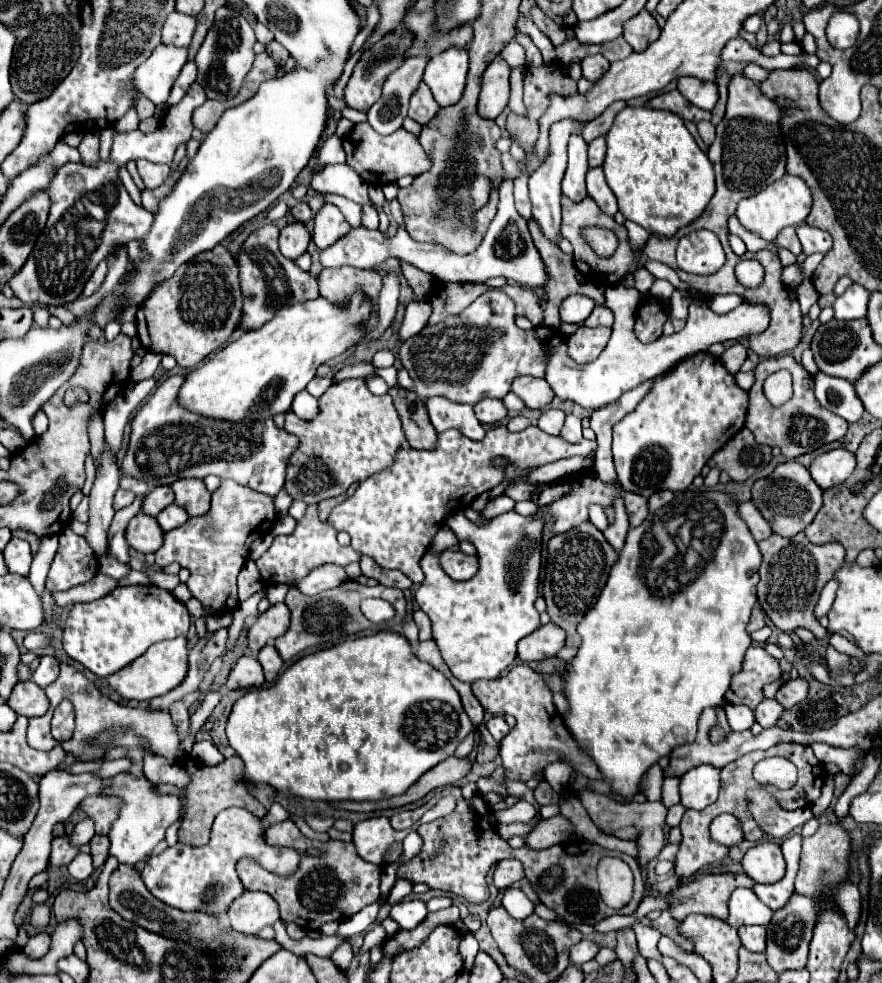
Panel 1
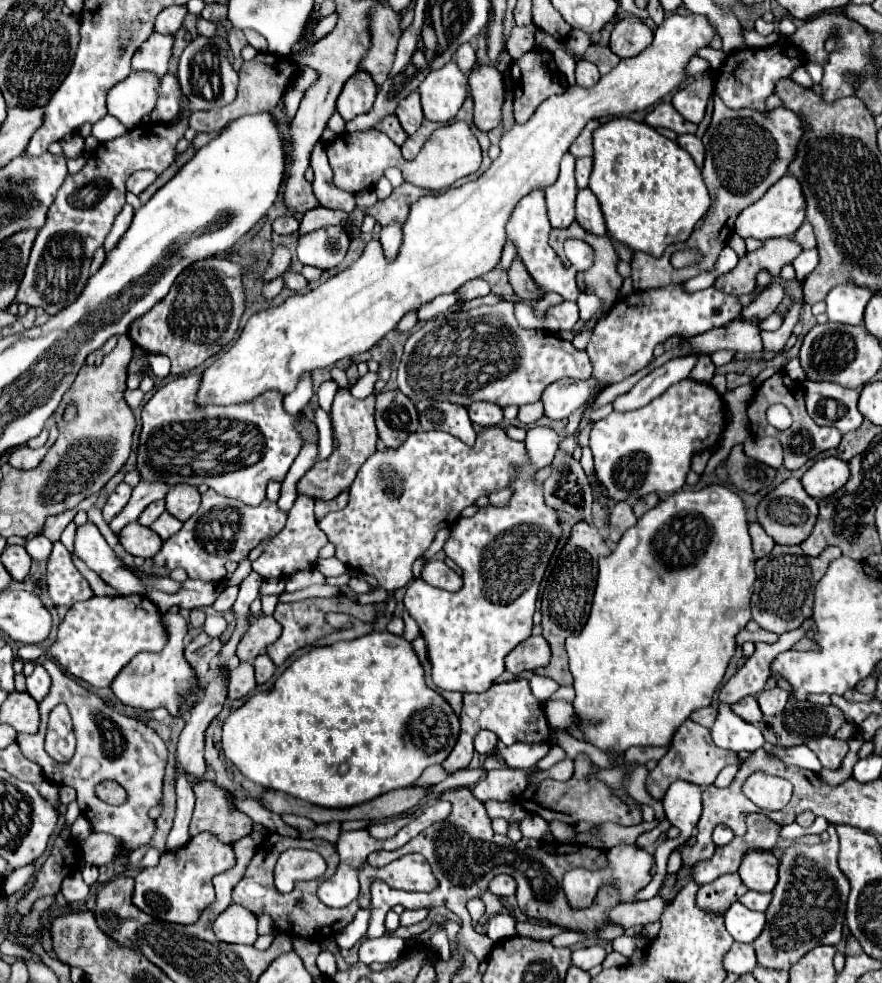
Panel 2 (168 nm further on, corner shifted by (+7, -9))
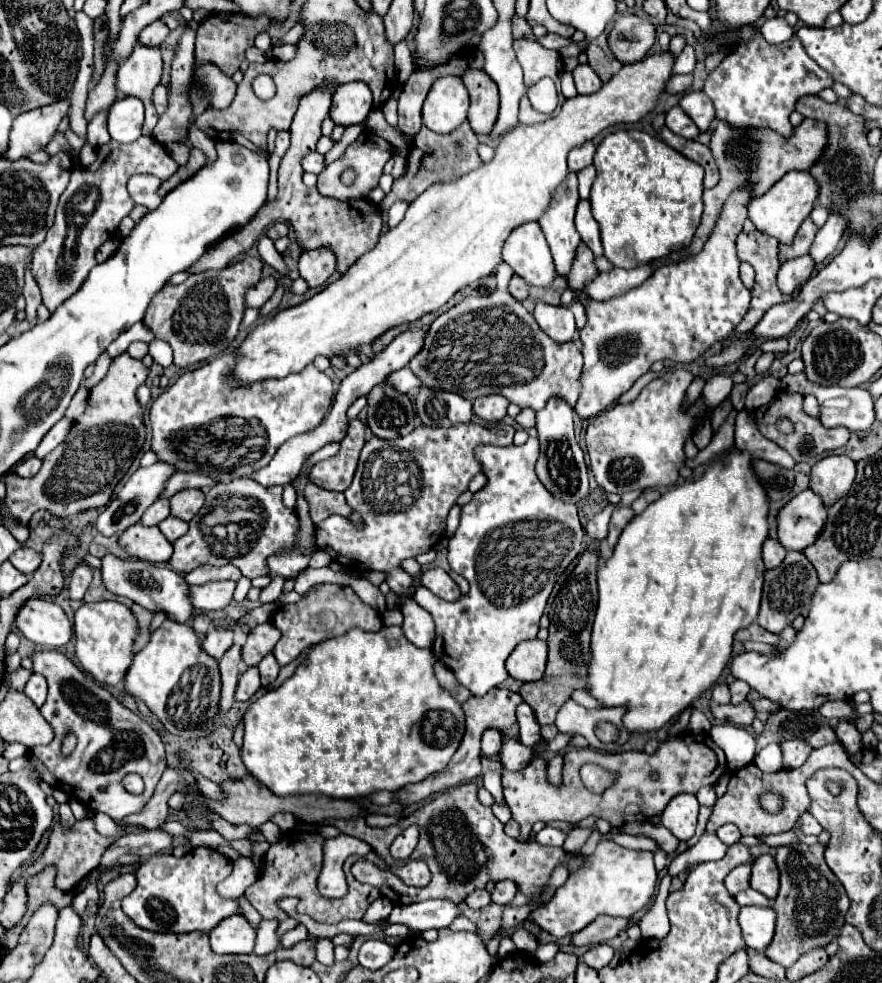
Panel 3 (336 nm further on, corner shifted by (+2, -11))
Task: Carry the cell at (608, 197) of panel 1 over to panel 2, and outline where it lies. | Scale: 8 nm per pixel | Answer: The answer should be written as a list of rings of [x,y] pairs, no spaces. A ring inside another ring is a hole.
[[[579,190],[577,192],[577,206],[575,206],[575,220],[583,230],[595,234],[595,236],[605,236],[605,222],[601,214],[601,206],[591,190]]]

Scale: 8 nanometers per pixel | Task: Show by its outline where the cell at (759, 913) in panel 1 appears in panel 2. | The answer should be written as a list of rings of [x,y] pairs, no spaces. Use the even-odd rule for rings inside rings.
[[[735,902],[725,912],[725,926],[737,942],[751,944],[765,926],[765,912],[753,912],[741,902]]]

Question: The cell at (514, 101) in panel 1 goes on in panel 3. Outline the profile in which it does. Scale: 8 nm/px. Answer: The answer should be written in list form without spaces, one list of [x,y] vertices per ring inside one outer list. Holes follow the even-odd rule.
[[[682,34],[672,36],[666,52],[648,54],[640,62],[626,64],[622,70],[612,76],[602,88],[594,94],[578,94],[566,100],[558,116],[548,118],[532,126],[516,126],[500,138],[496,156],[492,162],[486,162],[482,168],[472,170],[470,174],[458,178],[456,182],[434,184],[424,190],[410,206],[404,220],[380,236],[378,244],[360,256],[338,280],[328,284],[322,292],[304,300],[298,306],[276,312],[258,324],[246,340],[236,350],[236,366],[232,378],[244,386],[270,378],[286,378],[292,372],[302,372],[316,356],[334,358],[344,350],[360,350],[372,346],[386,330],[404,324],[416,322],[424,314],[440,310],[460,288],[478,284],[482,278],[488,278],[496,266],[502,262],[502,244],[518,224],[538,220],[550,206],[554,190],[564,182],[568,174],[568,152],[608,126],[622,122],[638,122],[650,114],[660,96],[666,92],[666,84],[672,78],[672,68],[676,56],[684,50],[686,38]]]

